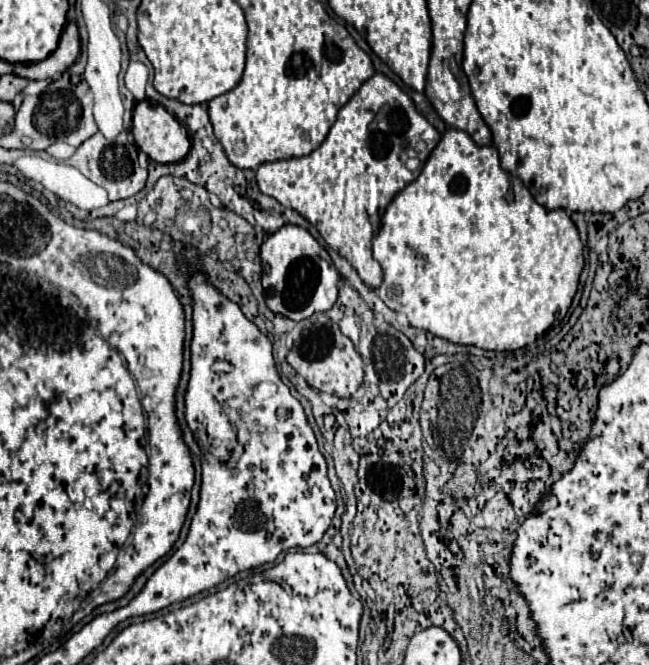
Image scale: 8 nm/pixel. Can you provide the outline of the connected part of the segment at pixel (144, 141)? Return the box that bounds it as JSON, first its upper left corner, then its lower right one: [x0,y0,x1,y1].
[132,100,190,164]

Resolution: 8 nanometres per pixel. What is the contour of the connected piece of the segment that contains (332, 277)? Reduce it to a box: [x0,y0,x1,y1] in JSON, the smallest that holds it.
[260,226,338,322]

